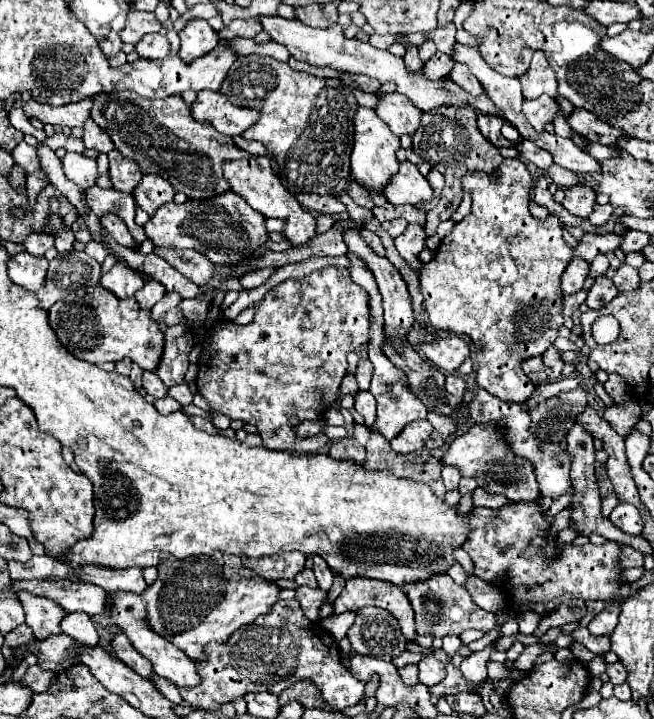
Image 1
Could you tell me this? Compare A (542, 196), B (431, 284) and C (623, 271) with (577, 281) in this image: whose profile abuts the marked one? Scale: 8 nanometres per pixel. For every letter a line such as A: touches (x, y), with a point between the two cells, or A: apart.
A: apart
B: touches (562, 276)
C: apart

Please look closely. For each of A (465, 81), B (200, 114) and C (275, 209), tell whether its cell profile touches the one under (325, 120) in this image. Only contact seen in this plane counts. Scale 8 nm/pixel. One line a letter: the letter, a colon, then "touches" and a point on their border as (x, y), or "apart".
A: apart
B: touches (242, 106)
C: touches (284, 186)

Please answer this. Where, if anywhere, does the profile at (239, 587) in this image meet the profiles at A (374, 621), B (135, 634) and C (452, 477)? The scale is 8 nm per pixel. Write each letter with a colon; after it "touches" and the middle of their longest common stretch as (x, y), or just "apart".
A: apart
B: touches (161, 635)
C: apart

